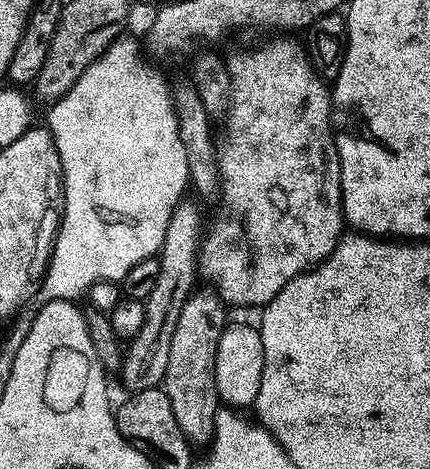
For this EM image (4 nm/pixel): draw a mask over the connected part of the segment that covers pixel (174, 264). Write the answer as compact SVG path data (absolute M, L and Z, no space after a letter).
M179 202L172 210L172 218L168 218L168 230L164 230L164 242L157 257L160 262L160 275L156 278L156 287L144 301L144 326L136 338L125 345L122 357L120 377L127 393L157 388L166 379L168 370L168 350L172 346L172 333L176 331L176 321L180 318L180 310L184 310L184 302L195 291L194 280L198 275L198 246L204 231L204 216L198 213L194 204Z

